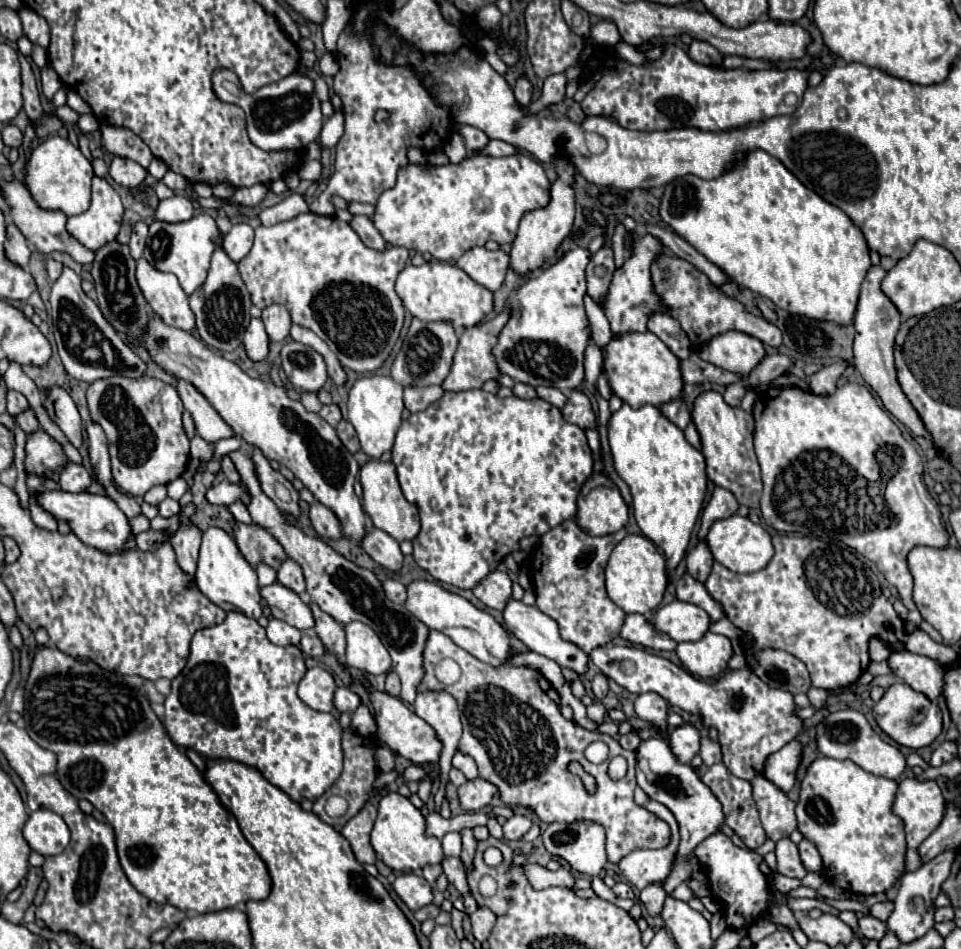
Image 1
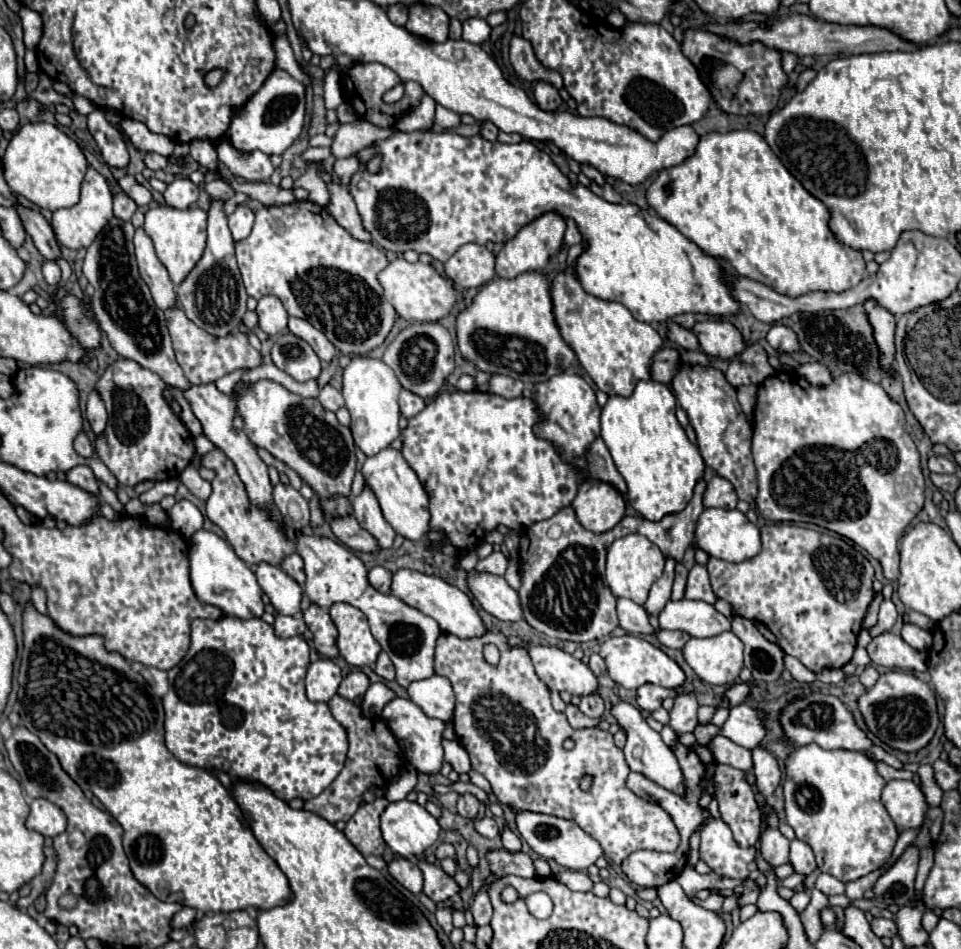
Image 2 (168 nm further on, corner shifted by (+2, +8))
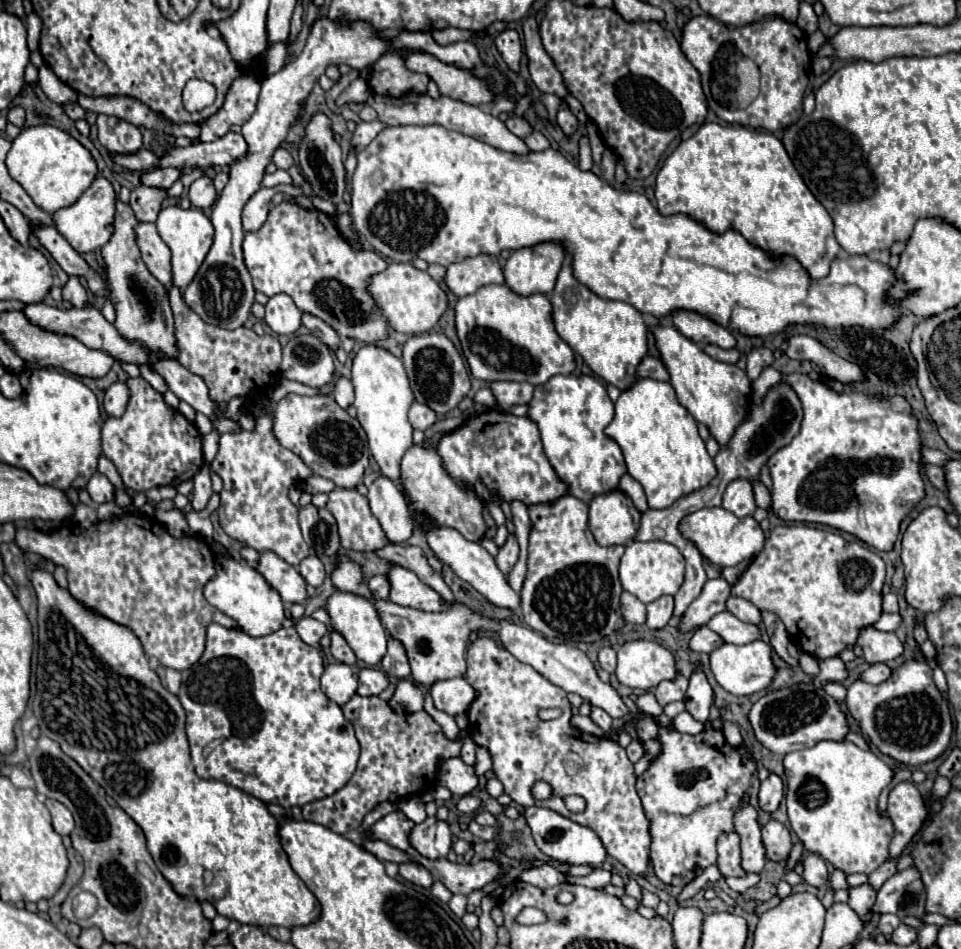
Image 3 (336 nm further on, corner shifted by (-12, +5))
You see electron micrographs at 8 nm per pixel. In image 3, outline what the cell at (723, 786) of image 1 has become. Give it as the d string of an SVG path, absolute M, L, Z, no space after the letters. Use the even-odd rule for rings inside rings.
M744 797L740 809L734 815L736 833L740 835L740 849L742 849L742 863L740 867L746 873L762 873L766 857L764 857L764 845L760 839L760 825L758 825L758 813L748 803L748 797Z

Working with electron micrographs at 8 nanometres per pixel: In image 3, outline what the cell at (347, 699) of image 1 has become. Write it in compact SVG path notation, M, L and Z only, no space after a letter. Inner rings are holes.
M366 667L360 671L360 685L358 685L358 695L380 695L388 687L388 677L384 671Z

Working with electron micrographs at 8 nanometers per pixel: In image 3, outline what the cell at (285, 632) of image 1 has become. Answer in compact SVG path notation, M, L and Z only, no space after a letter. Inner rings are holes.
M302 617L298 623L296 623L296 631L300 635L300 639L312 647L318 647L320 645L320 639L328 633L326 625L314 617Z

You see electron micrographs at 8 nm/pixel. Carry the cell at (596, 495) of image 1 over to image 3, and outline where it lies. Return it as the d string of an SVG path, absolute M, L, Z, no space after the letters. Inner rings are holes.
M616 489L592 499L588 525L598 545L626 545L636 539L640 511L628 495Z

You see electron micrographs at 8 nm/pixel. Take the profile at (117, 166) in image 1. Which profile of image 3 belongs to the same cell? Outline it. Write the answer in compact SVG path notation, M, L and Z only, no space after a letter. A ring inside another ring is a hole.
M110 115L96 119L98 139L112 153L134 153L142 147L142 133L136 125Z

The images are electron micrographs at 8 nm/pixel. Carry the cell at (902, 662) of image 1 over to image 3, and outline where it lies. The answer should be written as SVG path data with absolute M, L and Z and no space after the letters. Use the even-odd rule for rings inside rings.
M864 627L858 631L856 645L862 647L864 659L874 665L874 663L886 663L890 659L896 659L902 655L902 643L894 633L878 631L876 627Z

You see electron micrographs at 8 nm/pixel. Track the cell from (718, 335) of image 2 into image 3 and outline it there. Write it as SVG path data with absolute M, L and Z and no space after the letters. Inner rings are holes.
M672 311L672 325L694 343L712 343L722 349L736 347L732 333L696 311Z

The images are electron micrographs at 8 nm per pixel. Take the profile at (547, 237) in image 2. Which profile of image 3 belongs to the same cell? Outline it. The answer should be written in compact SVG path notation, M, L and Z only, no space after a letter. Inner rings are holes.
M540 243L536 247L518 249L504 265L504 283L518 295L534 293L550 295L564 261L560 243Z

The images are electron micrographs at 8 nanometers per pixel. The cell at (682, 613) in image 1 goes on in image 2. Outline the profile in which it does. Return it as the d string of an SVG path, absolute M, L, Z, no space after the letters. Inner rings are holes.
M668 600L658 618L664 630L682 630L696 638L708 638L730 630L730 620L702 600Z

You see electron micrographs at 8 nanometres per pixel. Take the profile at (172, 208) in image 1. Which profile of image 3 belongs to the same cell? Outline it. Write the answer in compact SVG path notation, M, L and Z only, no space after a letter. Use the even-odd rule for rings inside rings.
M204 175L204 177L196 179L196 181L190 185L188 197L190 197L190 201L192 201L194 207L206 209L206 207L212 207L212 205L214 205L218 193L216 193L216 189L214 189L212 179L208 179L208 177Z

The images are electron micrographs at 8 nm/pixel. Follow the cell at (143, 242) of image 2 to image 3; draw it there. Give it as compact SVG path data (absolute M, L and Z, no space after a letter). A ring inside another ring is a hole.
M138 223L134 227L136 243L142 253L142 261L150 269L150 273L166 287L172 287L172 269L170 269L170 249L160 239L154 223Z

